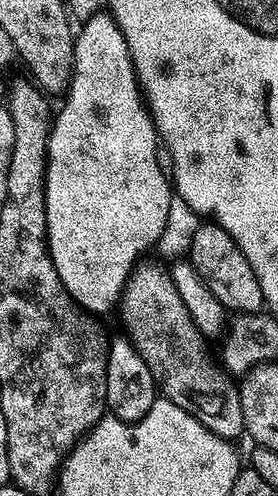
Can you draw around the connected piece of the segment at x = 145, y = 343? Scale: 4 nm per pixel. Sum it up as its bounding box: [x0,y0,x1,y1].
[118,266,245,441]

